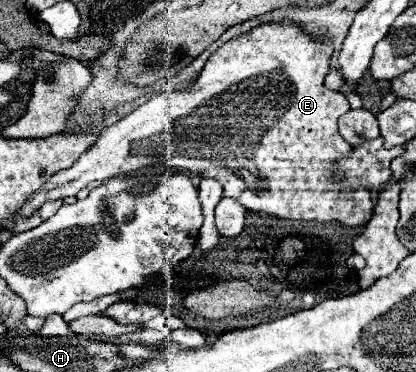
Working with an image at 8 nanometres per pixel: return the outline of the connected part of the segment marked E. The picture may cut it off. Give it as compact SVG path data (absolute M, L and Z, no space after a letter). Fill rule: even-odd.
M289 20L261 24L251 32L225 42L209 56L199 78L187 90L159 94L117 124L105 128L97 142L83 152L71 168L57 172L43 188L33 192L17 216L29 218L45 202L75 196L95 180L129 176L139 168L165 164L169 168L219 180L225 196L235 198L253 212L289 220L339 220L347 226L365 224L373 210L373 194L367 188L347 190L345 184L339 184L333 178L337 162L353 148L337 132L337 120L349 110L349 102L341 92L323 86L323 78L329 72L331 52L333 48L329 40L311 40Z

